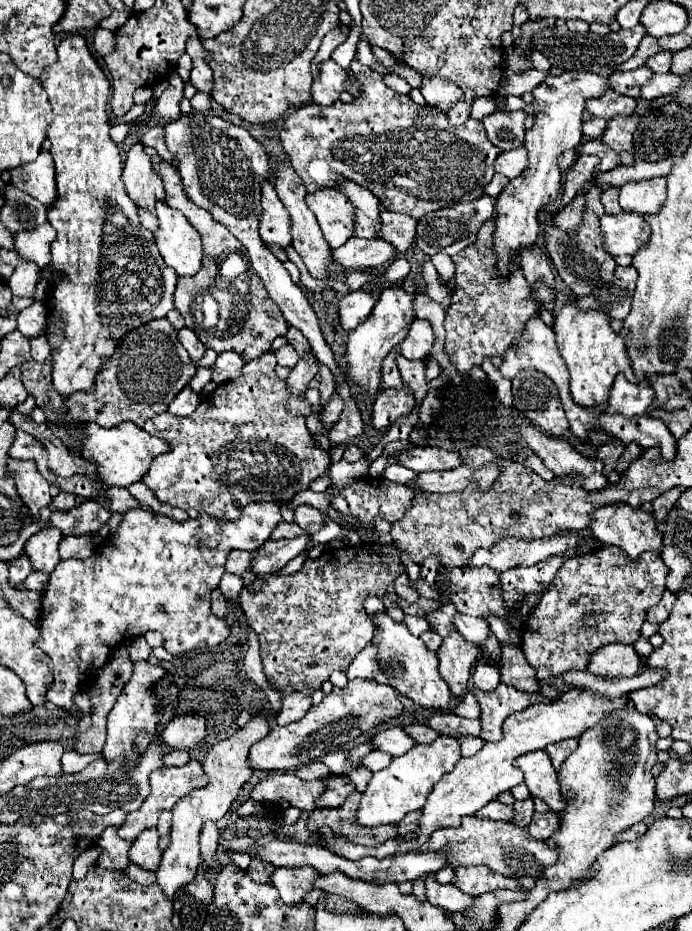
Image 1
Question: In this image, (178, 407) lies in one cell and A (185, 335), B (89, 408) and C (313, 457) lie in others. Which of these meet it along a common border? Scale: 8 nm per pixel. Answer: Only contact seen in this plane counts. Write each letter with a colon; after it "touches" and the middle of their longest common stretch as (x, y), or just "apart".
A: apart
B: touches (175, 396)
C: touches (185, 416)

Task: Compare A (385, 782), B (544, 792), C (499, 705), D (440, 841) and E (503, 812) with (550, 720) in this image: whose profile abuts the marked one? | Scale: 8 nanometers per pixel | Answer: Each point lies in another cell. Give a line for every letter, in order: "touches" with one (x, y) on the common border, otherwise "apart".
A: touches (437, 782)
B: touches (522, 754)
C: touches (512, 714)
D: touches (450, 826)
E: touches (484, 806)

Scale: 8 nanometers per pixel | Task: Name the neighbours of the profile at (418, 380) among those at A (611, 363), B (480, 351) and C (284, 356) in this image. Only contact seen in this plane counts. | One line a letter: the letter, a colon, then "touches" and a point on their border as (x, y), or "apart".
A: apart
B: apart
C: apart

